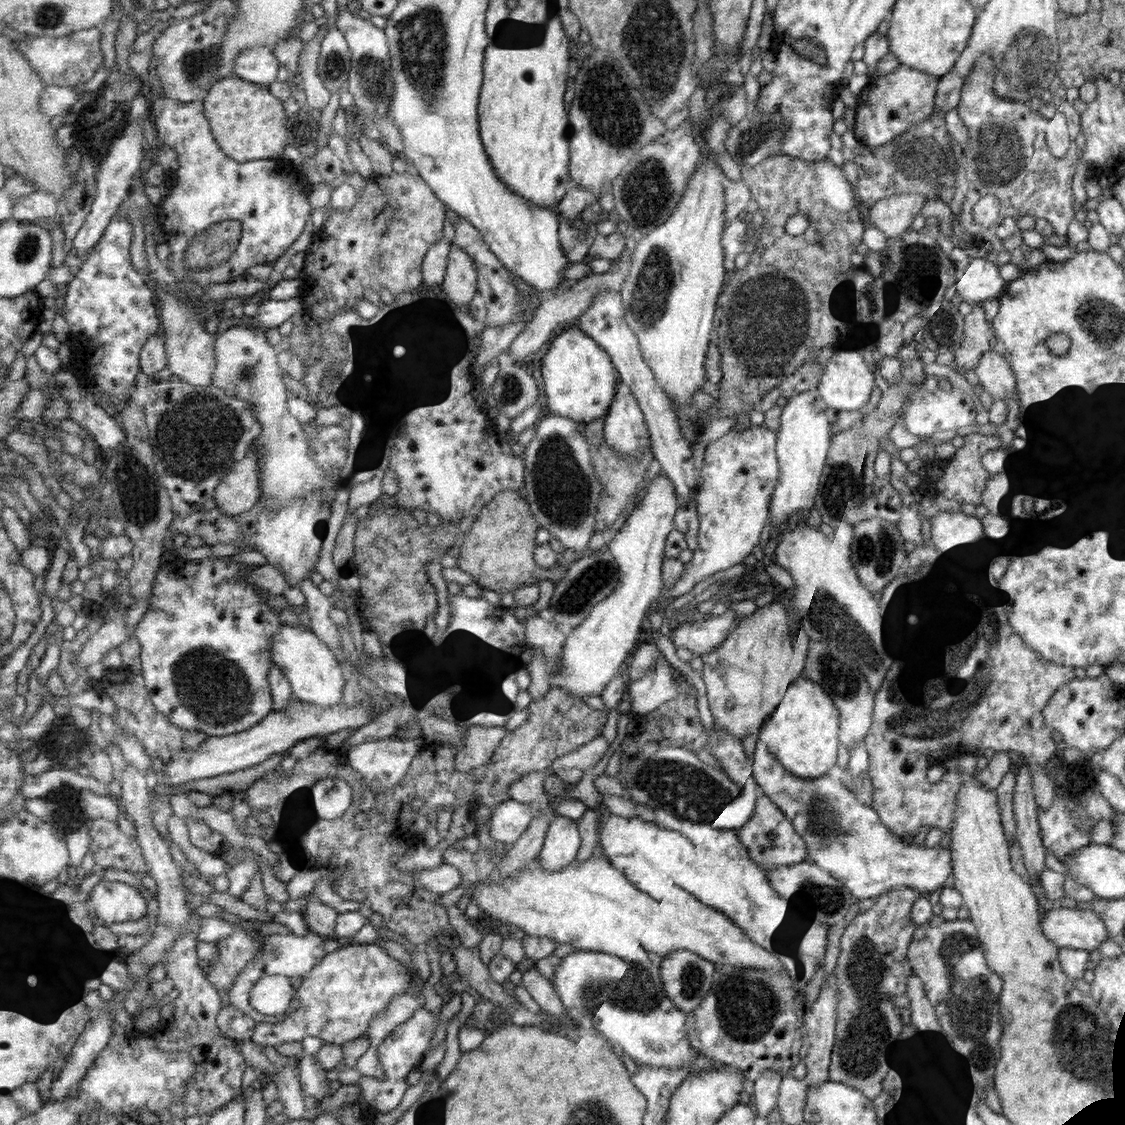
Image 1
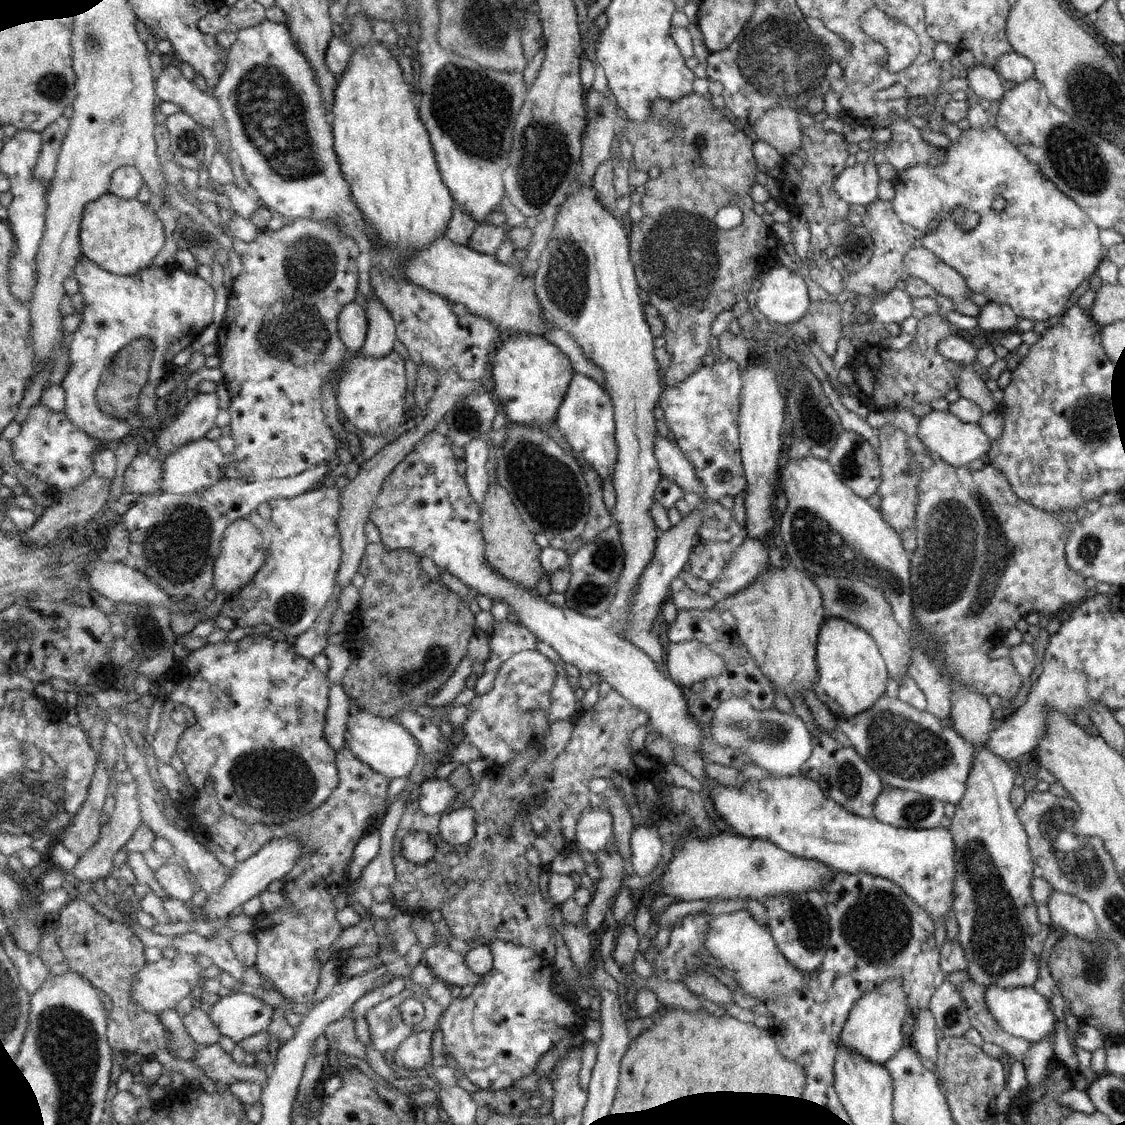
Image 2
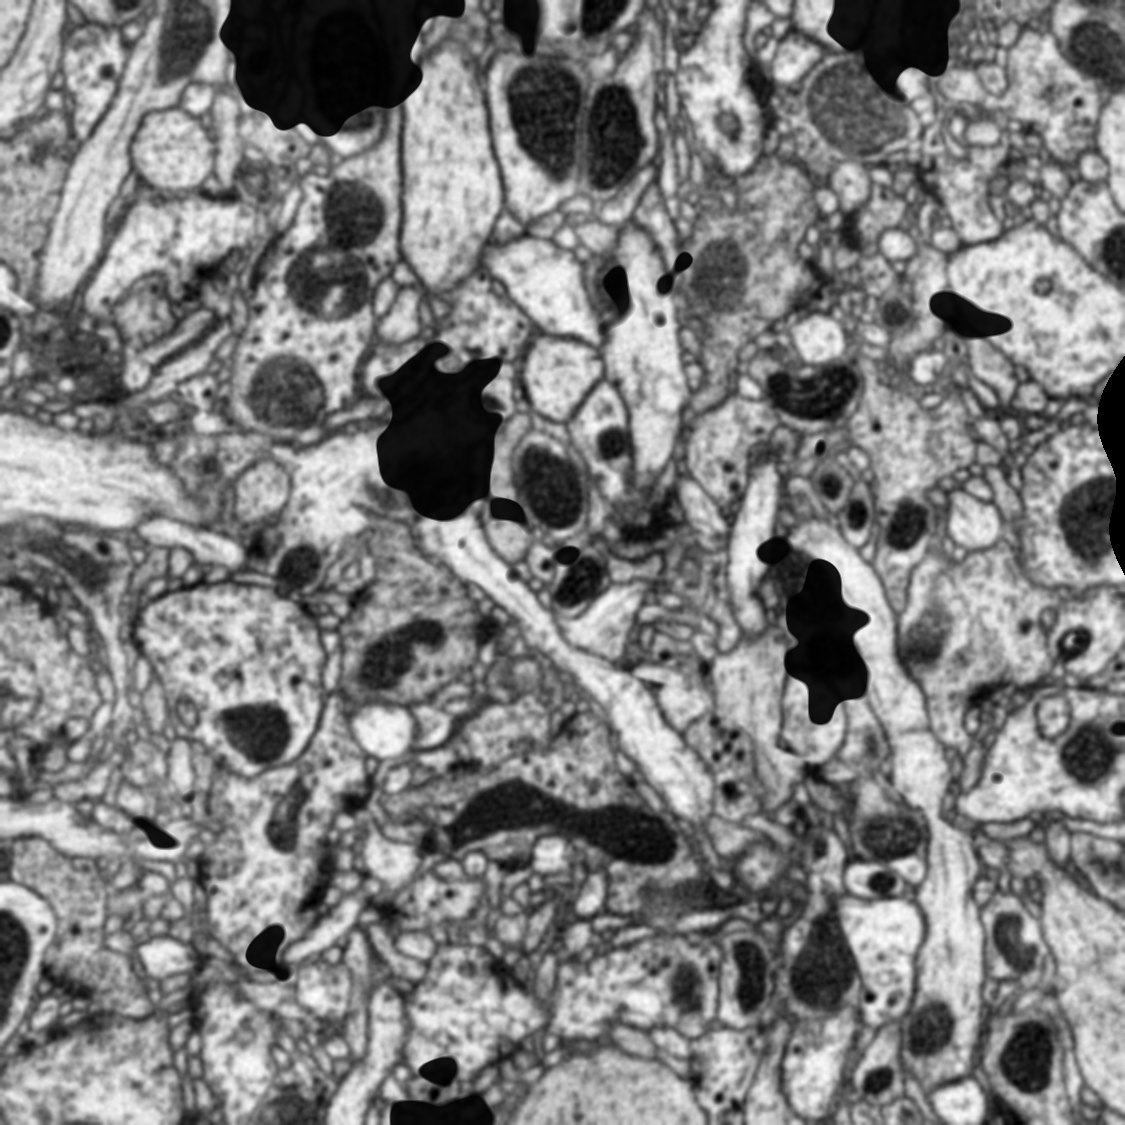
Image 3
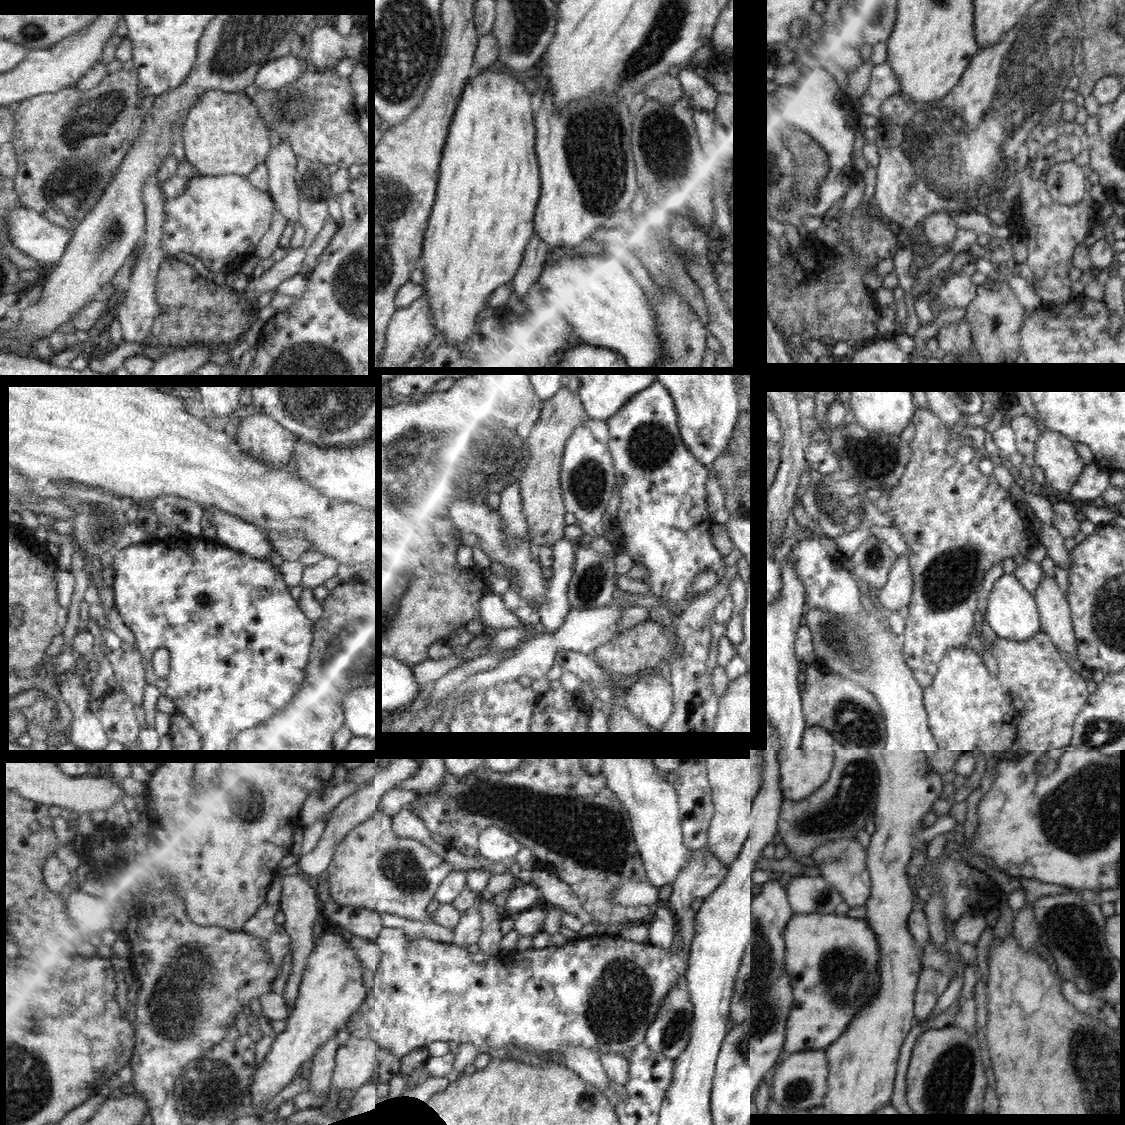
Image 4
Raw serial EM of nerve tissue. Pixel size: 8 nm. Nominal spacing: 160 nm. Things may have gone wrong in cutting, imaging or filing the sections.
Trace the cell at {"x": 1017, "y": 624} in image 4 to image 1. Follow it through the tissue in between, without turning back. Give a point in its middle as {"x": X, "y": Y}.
{"x": 959, "y": 535}

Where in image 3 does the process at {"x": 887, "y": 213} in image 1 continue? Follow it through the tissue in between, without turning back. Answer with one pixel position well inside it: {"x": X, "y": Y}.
{"x": 849, "y": 180}

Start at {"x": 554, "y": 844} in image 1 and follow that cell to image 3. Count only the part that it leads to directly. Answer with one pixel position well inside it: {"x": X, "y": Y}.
{"x": 594, "y": 895}

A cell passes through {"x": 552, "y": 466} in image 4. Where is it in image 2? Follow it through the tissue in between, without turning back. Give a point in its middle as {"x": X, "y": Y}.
{"x": 512, "y": 551}

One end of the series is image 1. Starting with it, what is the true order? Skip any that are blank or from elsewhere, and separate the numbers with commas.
1, 2, 3, 4

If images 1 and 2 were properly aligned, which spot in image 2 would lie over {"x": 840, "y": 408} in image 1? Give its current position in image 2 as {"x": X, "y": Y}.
{"x": 779, "y": 317}

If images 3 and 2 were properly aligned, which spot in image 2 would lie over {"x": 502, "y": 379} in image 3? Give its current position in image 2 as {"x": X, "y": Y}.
{"x": 485, "y": 399}

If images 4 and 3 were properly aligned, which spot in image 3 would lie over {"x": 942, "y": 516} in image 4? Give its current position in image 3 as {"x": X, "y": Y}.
{"x": 897, "y": 450}

